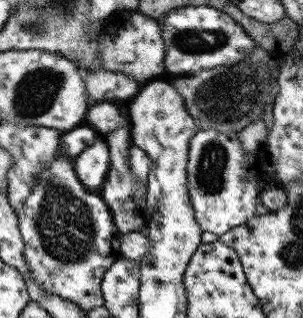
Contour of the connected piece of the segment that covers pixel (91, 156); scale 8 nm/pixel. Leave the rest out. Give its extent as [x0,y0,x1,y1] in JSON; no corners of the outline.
[73,135,111,193]

